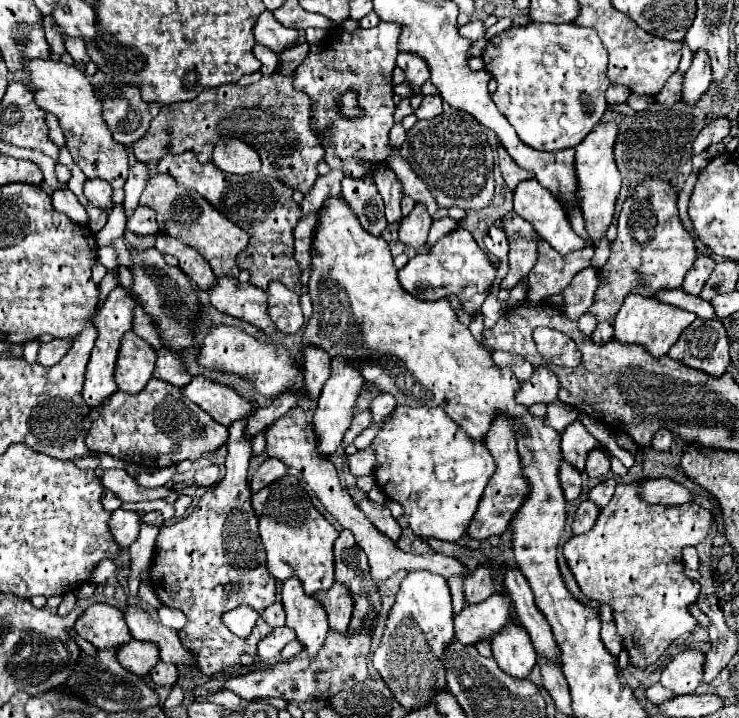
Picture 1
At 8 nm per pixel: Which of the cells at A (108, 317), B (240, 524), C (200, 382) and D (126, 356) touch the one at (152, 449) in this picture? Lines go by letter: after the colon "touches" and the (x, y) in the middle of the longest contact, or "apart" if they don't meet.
A: touches (105, 401)
B: touches (228, 434)
C: touches (203, 409)
D: touches (137, 392)

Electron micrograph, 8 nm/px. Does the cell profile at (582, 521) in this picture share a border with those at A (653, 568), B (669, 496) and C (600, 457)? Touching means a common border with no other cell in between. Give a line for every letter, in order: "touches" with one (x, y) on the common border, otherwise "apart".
A: touches (592, 527)
B: apart
C: apart

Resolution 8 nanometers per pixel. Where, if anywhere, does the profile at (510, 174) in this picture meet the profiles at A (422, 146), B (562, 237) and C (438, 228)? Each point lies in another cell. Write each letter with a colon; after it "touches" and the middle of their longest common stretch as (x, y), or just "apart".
A: touches (495, 153)
B: touches (522, 181)
C: apart

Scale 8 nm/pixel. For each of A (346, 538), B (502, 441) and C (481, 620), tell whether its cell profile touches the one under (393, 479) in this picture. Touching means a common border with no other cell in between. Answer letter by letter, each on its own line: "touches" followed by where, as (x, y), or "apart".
A: apart
B: touches (485, 486)
C: apart

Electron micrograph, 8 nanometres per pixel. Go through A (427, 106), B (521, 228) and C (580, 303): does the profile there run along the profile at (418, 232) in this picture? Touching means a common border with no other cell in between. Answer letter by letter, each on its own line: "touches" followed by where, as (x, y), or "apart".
A: apart
B: apart
C: apart

